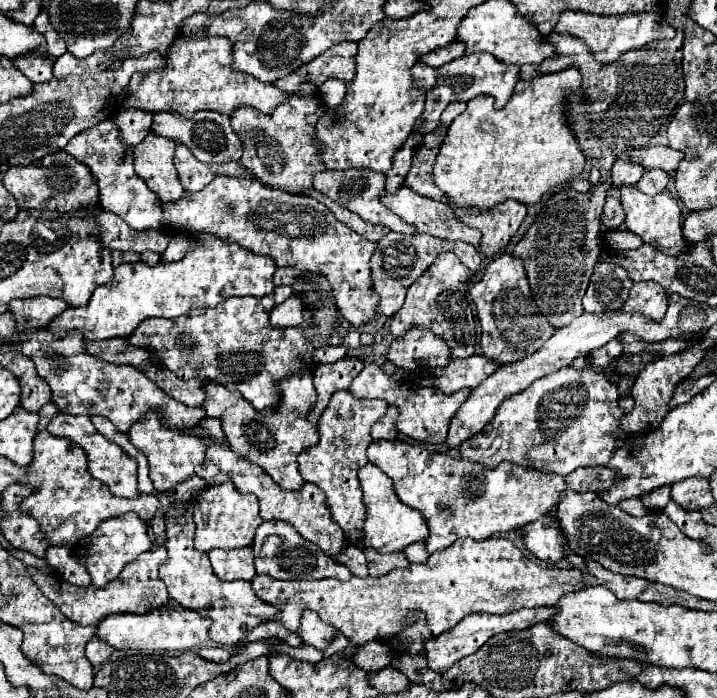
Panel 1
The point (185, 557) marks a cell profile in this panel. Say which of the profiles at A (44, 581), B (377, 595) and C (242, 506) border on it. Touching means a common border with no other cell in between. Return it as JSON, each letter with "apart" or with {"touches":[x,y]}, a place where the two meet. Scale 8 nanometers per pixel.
{"A":{"touches":[158,573]},"B":{"touches":[263,600]},"C":{"touches":[195,530]}}

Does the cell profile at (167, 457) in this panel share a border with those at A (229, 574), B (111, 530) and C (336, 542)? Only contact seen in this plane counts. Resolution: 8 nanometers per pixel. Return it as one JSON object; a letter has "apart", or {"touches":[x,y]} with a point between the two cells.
{"A":"apart","B":"apart","C":{"touches":[210,445]}}

